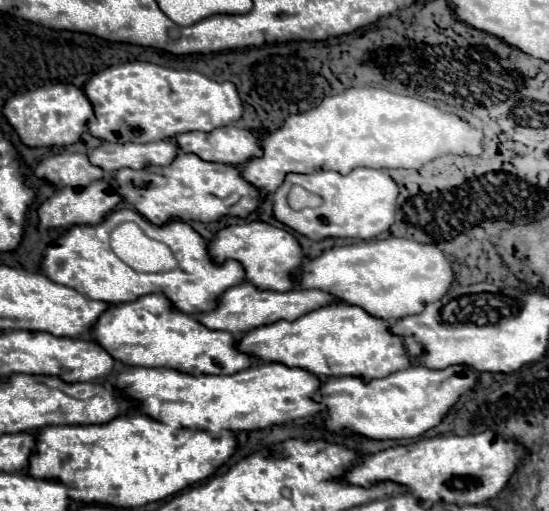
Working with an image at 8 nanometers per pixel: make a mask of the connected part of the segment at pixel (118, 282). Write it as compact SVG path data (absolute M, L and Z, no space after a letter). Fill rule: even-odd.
M115 209L105 217L105 221L97 225L71 227L43 255L41 269L53 283L75 289L89 299L97 299L105 303L127 303L127 301L137 301L139 297L149 293L163 293L171 301L173 309L189 315L215 309L219 295L225 289L243 281L243 269L239 263L225 261L223 265L215 265L209 259L207 241L197 231L193 231L191 225L183 221L171 221L159 227L145 221L145 217L141 217L135 209ZM125 221L137 223L145 235L151 235L151 239L165 243L173 251L177 259L177 267L161 273L139 273L129 265L125 265L121 259L117 259L113 249L109 247L109 235L117 225Z

